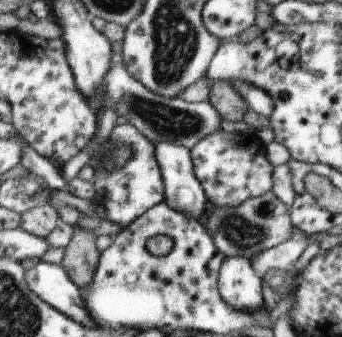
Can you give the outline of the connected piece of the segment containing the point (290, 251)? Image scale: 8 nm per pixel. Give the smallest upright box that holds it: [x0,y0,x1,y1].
[251,235,309,279]

